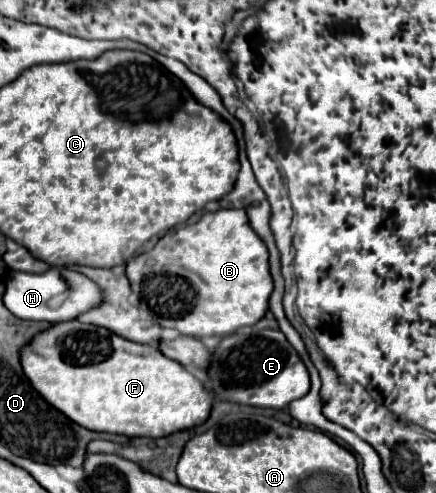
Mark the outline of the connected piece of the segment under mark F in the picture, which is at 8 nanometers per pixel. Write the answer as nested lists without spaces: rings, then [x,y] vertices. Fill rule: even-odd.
[[[78,320],[58,322],[50,330],[34,336],[34,340],[22,348],[22,368],[44,400],[76,424],[94,432],[122,434],[128,438],[162,438],[200,426],[210,418],[214,400],[214,394],[206,390],[194,374],[176,360],[166,358],[156,344],[138,344],[106,328],[82,324]]]

